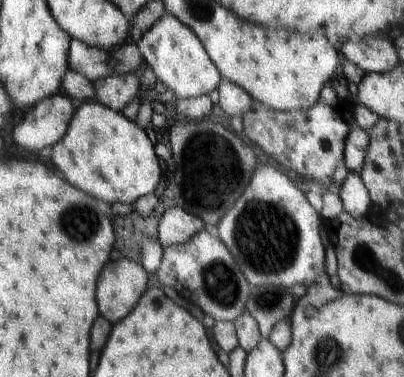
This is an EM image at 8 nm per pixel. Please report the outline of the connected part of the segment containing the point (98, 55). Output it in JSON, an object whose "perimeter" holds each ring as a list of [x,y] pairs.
{"perimeter":[[[71,40],[68,49],[69,68],[86,76],[92,83],[114,74],[110,50],[86,46],[80,40]]]}

